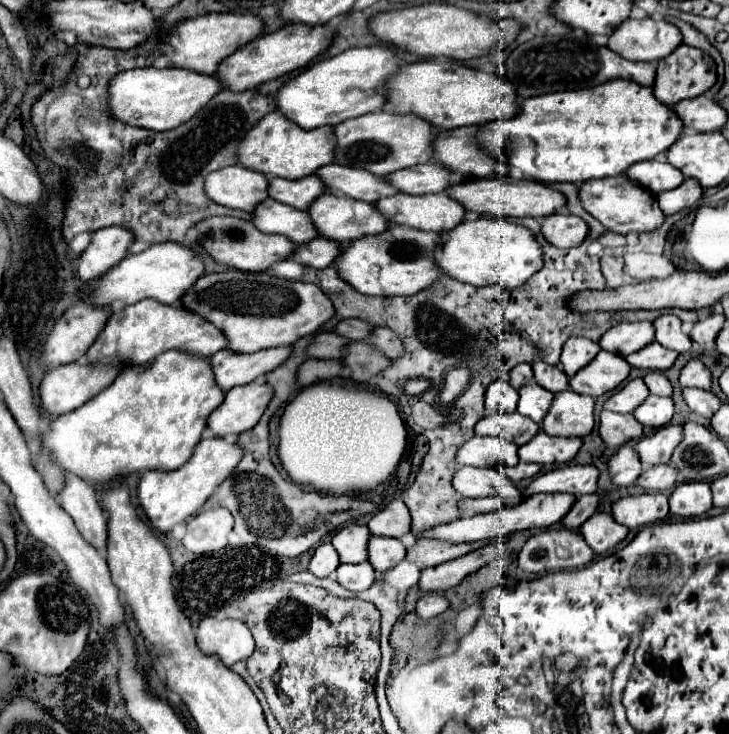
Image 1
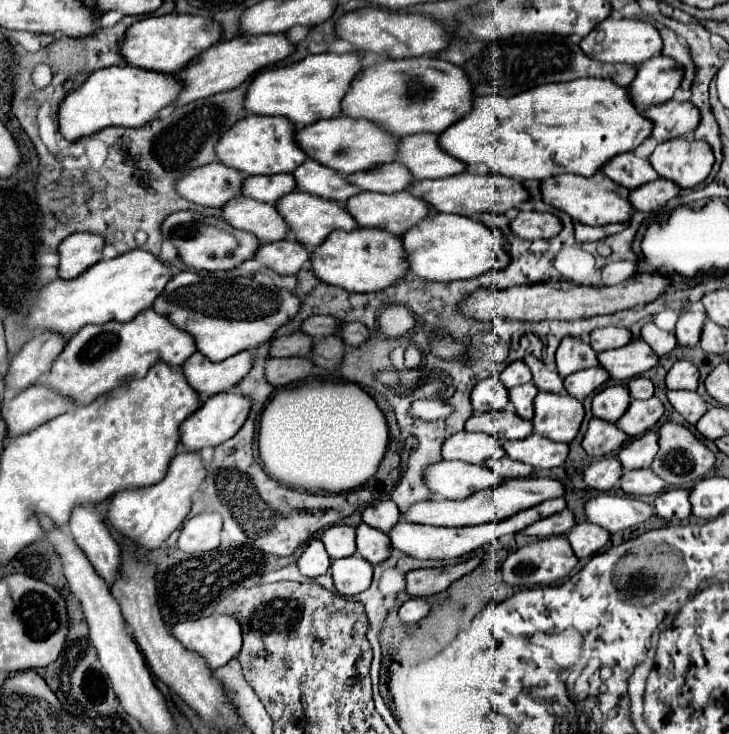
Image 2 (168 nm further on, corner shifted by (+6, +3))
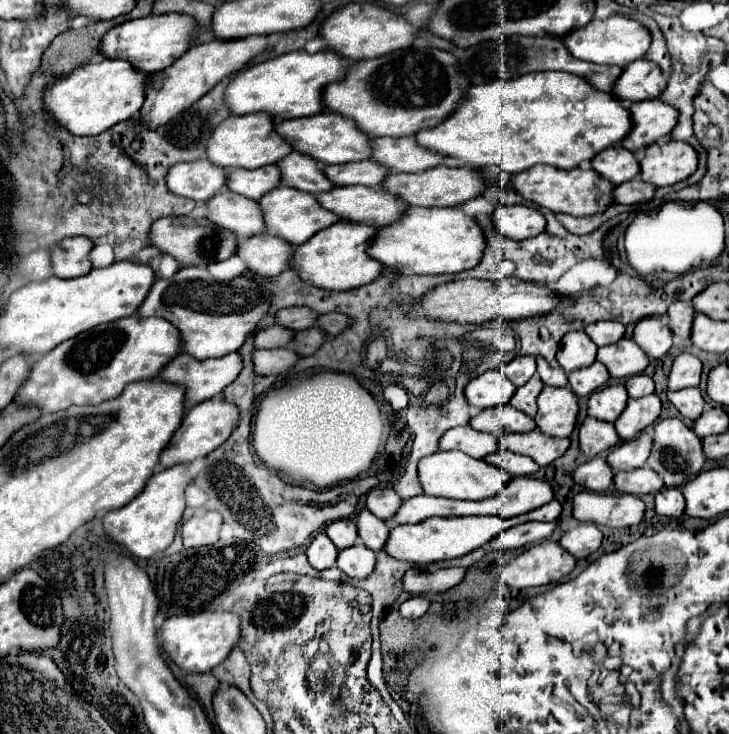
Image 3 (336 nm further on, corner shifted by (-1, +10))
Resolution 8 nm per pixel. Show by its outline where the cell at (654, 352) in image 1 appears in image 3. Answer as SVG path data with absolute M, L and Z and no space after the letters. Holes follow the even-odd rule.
M627 338L599 348L597 360L607 366L611 378L629 378L641 374L649 364L649 358L643 354L643 350Z

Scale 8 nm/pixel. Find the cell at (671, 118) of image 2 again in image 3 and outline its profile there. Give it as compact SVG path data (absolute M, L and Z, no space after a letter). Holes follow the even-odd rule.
M659 100L635 102L629 106L629 110L633 122L631 136L621 140L621 146L631 152L639 152L647 148L647 144L653 144L657 138L667 136L677 124L677 110L669 104L661 104Z

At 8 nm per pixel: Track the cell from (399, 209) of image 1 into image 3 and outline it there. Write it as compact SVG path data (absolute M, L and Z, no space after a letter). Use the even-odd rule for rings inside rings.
M335 186L315 198L325 210L335 212L339 220L359 222L373 228L397 222L407 210L397 196L367 186Z

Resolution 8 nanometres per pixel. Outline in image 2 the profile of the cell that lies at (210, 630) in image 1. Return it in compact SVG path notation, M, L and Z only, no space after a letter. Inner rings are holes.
M210 615L176 623L172 635L186 647L200 653L212 669L226 665L240 653L240 625L230 615Z

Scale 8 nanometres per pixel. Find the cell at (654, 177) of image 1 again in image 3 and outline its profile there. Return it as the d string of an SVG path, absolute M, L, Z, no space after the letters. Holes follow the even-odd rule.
M619 144L599 152L595 156L595 160L591 160L591 168L615 186L639 176L639 162L637 162L635 154L625 150Z

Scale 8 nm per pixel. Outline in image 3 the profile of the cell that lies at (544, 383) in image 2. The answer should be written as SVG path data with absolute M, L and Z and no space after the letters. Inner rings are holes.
M537 356L537 374L547 386L567 386L567 374L559 366L551 366L545 358Z

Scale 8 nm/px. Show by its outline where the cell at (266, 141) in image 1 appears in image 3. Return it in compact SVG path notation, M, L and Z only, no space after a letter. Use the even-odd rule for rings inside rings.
M259 112L255 116L229 116L211 132L211 140L207 140L207 160L223 168L253 170L275 164L289 152L293 152L293 148L283 142L281 136L273 130L273 120L265 112Z

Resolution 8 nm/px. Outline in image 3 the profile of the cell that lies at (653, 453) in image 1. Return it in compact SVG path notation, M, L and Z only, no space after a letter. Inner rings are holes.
M643 432L629 442L617 444L607 454L605 460L613 472L621 472L621 470L627 472L627 470L635 470L635 468L645 466L649 452L651 452L651 436L647 432Z

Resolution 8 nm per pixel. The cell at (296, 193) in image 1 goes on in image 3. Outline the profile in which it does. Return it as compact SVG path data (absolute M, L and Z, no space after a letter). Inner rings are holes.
M275 164L255 168L255 170L227 170L227 190L247 196L251 200L259 200L263 194L281 184L279 168Z

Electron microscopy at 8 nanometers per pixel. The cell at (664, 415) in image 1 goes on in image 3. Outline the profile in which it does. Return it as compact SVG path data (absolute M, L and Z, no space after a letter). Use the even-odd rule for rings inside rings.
M655 394L637 400L627 400L627 408L615 420L615 430L623 442L631 440L643 428L651 426L659 418L659 414L661 414L661 400Z

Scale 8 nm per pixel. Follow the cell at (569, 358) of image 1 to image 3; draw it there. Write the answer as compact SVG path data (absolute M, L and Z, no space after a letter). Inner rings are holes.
M583 330L567 332L559 344L557 362L569 374L573 370L593 364L595 354L597 354L597 346L589 340L589 336Z

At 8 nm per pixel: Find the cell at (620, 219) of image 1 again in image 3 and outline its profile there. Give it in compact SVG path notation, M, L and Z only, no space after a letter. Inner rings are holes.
M535 166L527 172L513 174L513 190L523 198L529 200L541 208L547 208L555 214L563 212L569 216L593 216L603 212L609 204L613 204L611 190L613 184L603 180L597 172L591 168L573 168L573 170L559 170L553 166Z

